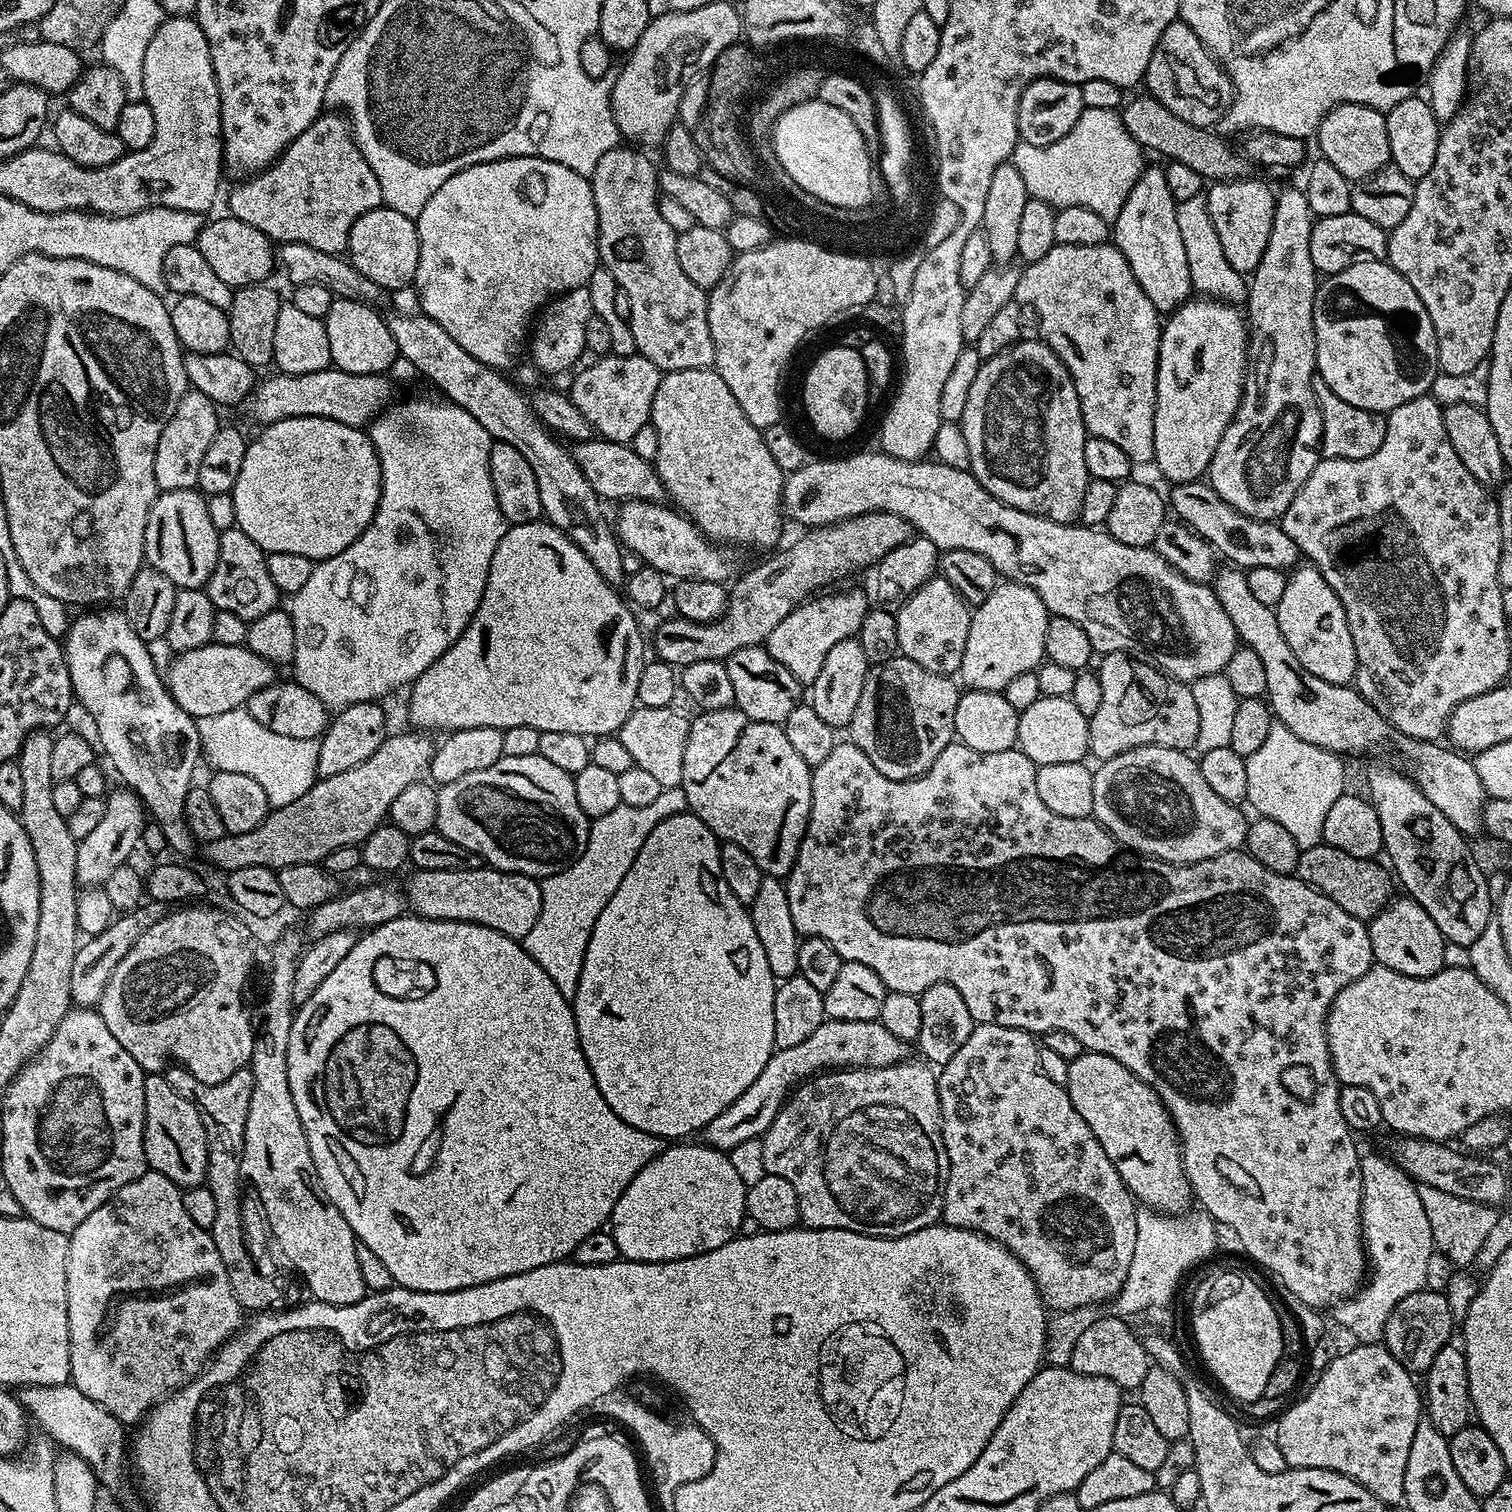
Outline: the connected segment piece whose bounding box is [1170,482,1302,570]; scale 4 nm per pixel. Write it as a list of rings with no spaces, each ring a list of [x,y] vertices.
[[[1193,482],[1190,484],[1172,484],[1172,500],[1170,496],[1170,508],[1174,511],[1175,519],[1188,525],[1192,531],[1198,533],[1206,543],[1211,544],[1221,557],[1224,556],[1229,565],[1235,566],[1240,570],[1249,568],[1257,568],[1258,566],[1270,566],[1271,568],[1283,568],[1292,570],[1301,563],[1302,553],[1300,547],[1294,542],[1294,538],[1290,538],[1290,534],[1286,534],[1286,530],[1280,528],[1279,523],[1270,520],[1255,520],[1246,514],[1242,514],[1238,510],[1234,510],[1234,506],[1230,506],[1226,502],[1222,502],[1222,498],[1218,498],[1218,494],[1212,489],[1211,484],[1207,482]]]

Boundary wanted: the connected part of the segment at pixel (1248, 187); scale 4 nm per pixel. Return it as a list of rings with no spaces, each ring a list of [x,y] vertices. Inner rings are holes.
[[[1252,179],[1221,180],[1213,183],[1206,192],[1210,222],[1214,222],[1218,242],[1226,253],[1226,262],[1230,262],[1234,270],[1245,274],[1255,272],[1258,262],[1262,262],[1262,254],[1266,254],[1276,205],[1273,189],[1268,189],[1260,180]]]

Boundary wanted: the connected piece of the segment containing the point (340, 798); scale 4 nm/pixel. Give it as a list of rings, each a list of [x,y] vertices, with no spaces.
[[[407,730],[408,732],[400,732],[397,734],[389,734],[382,742],[382,746],[378,746],[378,750],[374,750],[374,754],[370,754],[370,758],[366,758],[366,762],[358,762],[358,766],[350,766],[350,770],[342,770],[342,774],[334,774],[317,779],[314,786],[310,786],[310,790],[306,790],[306,794],[302,794],[302,798],[298,798],[298,802],[290,802],[290,806],[282,806],[281,808],[273,808],[269,811],[268,816],[261,824],[254,826],[254,830],[246,830],[246,834],[225,834],[217,840],[207,841],[203,845],[204,856],[216,868],[221,868],[224,874],[233,872],[234,870],[244,870],[250,866],[262,866],[279,870],[286,866],[298,866],[299,864],[320,864],[326,858],[326,854],[330,854],[330,850],[338,850],[338,846],[361,845],[366,837],[372,833],[375,828],[387,817],[390,806],[394,802],[394,798],[398,798],[398,794],[402,794],[402,790],[406,790],[406,786],[410,786],[415,780],[421,779],[428,771],[428,763],[432,761],[432,756],[436,753],[436,744],[431,740],[429,733],[424,730]]]

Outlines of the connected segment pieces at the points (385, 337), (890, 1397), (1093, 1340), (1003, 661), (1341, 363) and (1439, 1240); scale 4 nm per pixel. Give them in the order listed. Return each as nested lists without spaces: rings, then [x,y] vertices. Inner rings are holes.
[[[333,299],[330,310],[323,318],[326,338],[330,338],[332,364],[350,374],[379,376],[387,373],[388,367],[397,362],[398,353],[394,338],[388,329],[387,319],[376,313],[373,305],[363,300]]]
[[[844,1320],[816,1344],[816,1400],[844,1440],[880,1444],[904,1420],[908,1368],[912,1360],[904,1356],[904,1344],[896,1344],[880,1320]]]
[[[1115,1314],[1097,1315],[1094,1326],[1078,1338],[1078,1346],[1074,1346],[1072,1363],[1070,1365],[1073,1372],[1086,1374],[1094,1378],[1110,1378],[1121,1390],[1139,1389],[1142,1378],[1146,1378],[1150,1367],[1150,1357],[1144,1341],[1138,1335],[1132,1333],[1132,1328],[1127,1319]]]
[[[1011,582],[997,583],[990,598],[975,605],[970,622],[970,634],[966,634],[966,651],[962,653],[962,666],[958,673],[959,683],[968,690],[1003,692],[1013,678],[1018,678],[1018,674],[1026,674],[1039,668],[1045,659],[1046,626],[1049,619],[1047,606],[1042,602],[1042,598],[1038,598],[1038,594],[1034,594],[1032,588]]]
[[[1384,260],[1358,262],[1346,270],[1325,275],[1317,283],[1314,298],[1314,338],[1316,339],[1316,371],[1323,387],[1330,389],[1342,402],[1362,410],[1389,413],[1414,398],[1431,393],[1432,383],[1440,372],[1438,342],[1434,322],[1422,306],[1422,298],[1414,294],[1414,286]]]
[[[1425,1184],[1419,1185],[1418,1198],[1422,1198],[1422,1210],[1426,1210],[1426,1218],[1430,1222],[1435,1251],[1457,1269],[1467,1264],[1468,1267],[1475,1265],[1478,1250],[1482,1250],[1482,1242],[1490,1238],[1490,1230],[1494,1230],[1496,1225],[1497,1209],[1486,1204],[1475,1204],[1454,1194],[1446,1194],[1446,1190],[1438,1190],[1438,1186]]]

